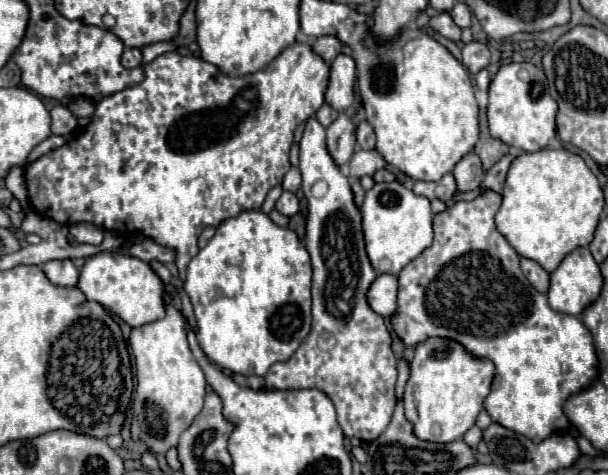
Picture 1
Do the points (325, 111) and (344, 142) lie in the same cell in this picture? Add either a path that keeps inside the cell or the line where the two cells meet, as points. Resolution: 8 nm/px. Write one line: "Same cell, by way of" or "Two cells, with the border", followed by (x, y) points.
Two cells, with the border (326, 128), (329, 125), (331, 125), (333, 121), (335, 121), (335, 119), (340, 115), (340, 112)

